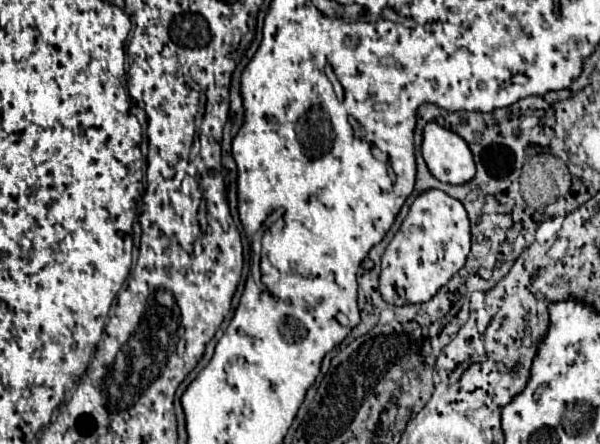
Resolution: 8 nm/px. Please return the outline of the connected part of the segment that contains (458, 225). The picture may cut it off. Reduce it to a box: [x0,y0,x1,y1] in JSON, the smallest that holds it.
[379,190,471,306]

